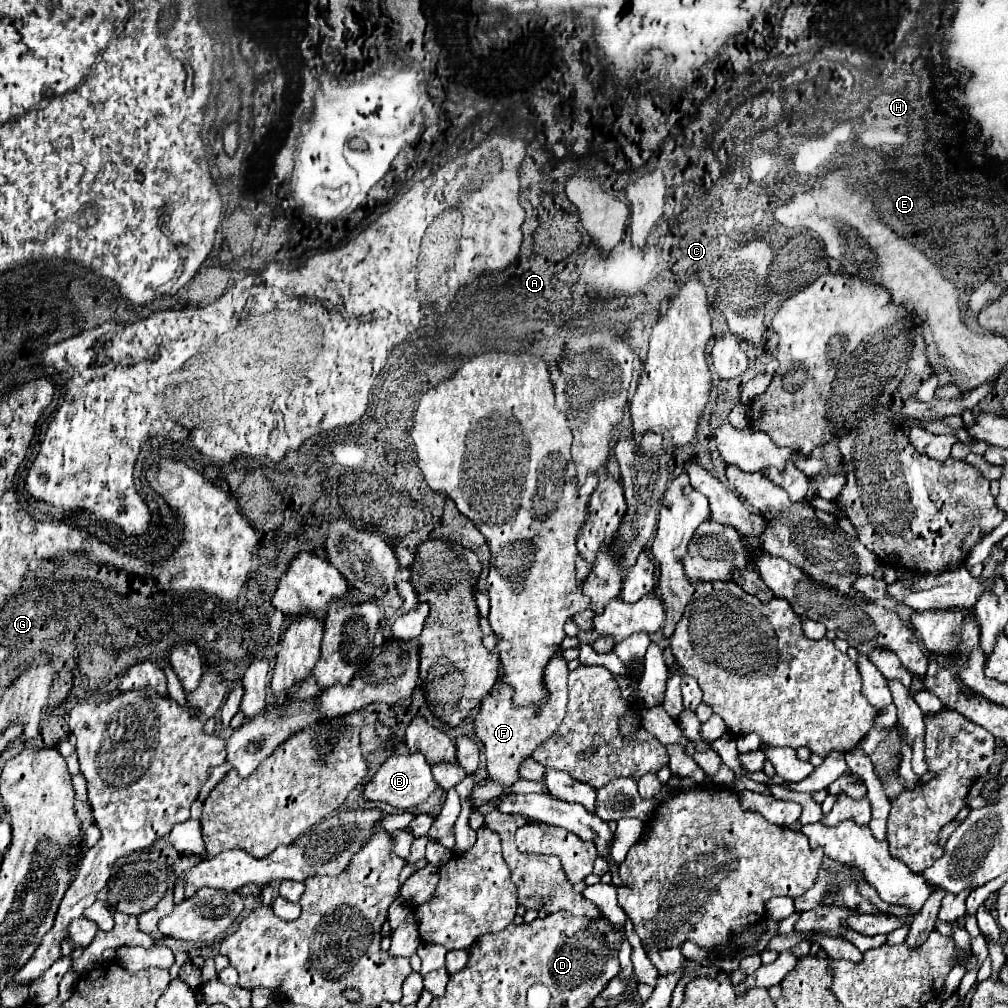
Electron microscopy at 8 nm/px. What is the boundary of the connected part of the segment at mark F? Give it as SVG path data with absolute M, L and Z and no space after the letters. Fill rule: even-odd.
M561 650L551 656L543 670L543 684L549 692L547 704L531 704L531 706L515 706L513 704L513 688L503 684L501 680L495 688L483 698L481 710L475 716L475 734L477 740L485 746L487 756L487 772L495 782L503 782L503 786L511 786L519 776L519 764L533 754L533 750L547 740L557 726L565 718L567 710L567 660L561 656Z

